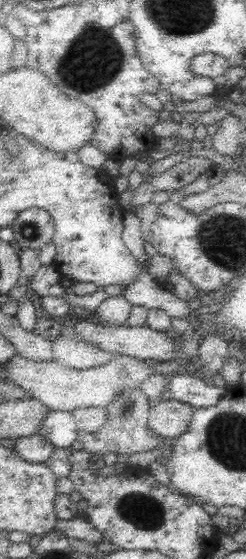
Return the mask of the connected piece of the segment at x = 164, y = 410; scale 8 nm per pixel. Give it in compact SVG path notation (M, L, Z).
M162 400L149 411L148 427L165 444L180 437L192 421L195 407L178 400Z

